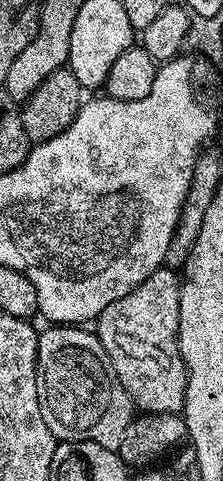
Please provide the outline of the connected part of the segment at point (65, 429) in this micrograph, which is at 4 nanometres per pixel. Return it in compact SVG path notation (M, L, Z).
M68 324L46 328L37 335L36 353L39 408L46 428L60 442L94 442L119 451L122 436L136 409L122 387L99 335L85 327Z

